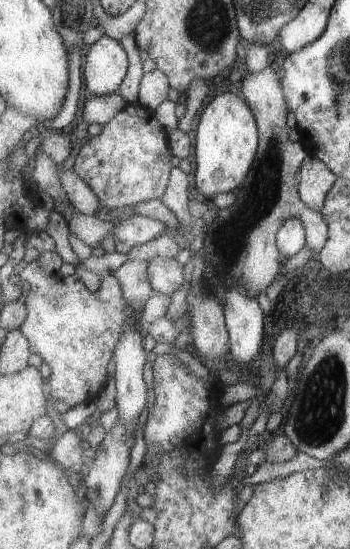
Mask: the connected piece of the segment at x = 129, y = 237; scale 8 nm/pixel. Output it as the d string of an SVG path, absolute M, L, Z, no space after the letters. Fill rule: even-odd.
M135 215L119 221L115 227L119 237L118 252L130 253L135 247L170 231L169 224L144 215Z

